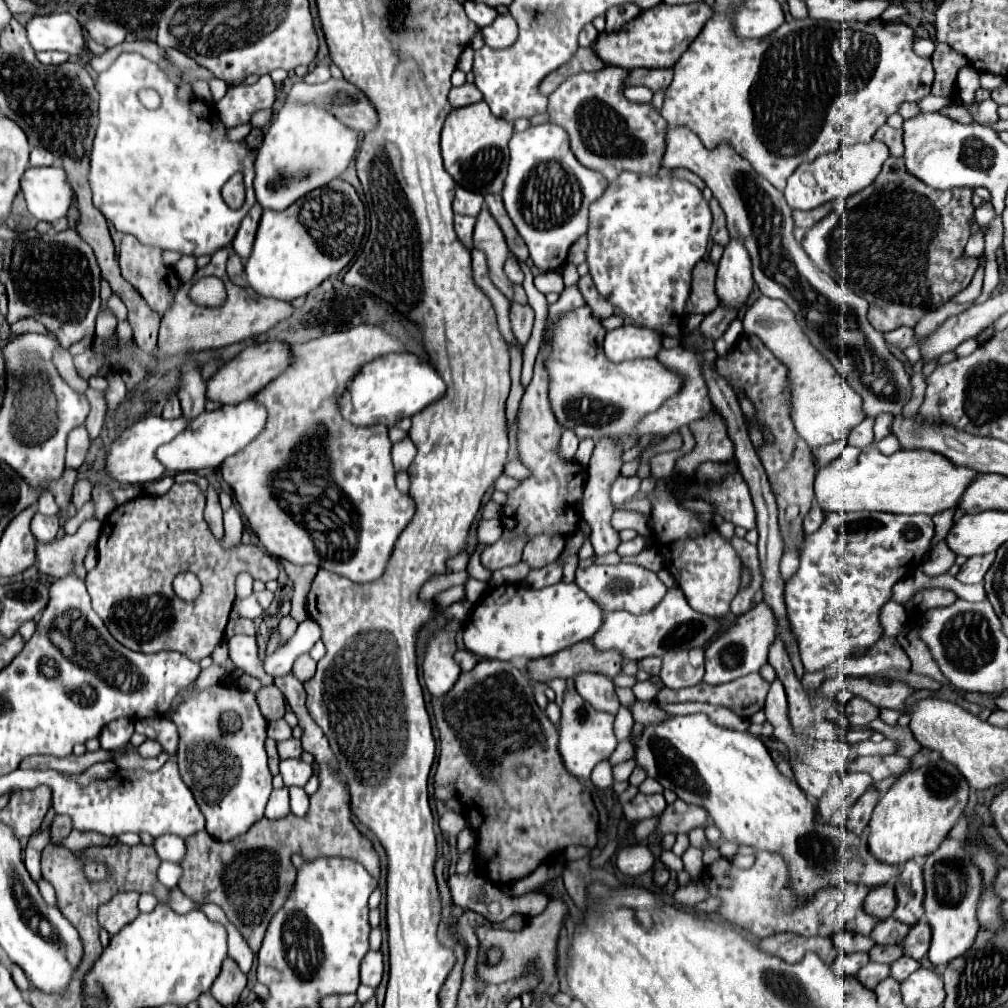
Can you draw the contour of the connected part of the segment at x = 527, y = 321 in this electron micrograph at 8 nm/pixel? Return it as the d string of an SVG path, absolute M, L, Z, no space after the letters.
M511 303L509 307L509 319L511 319L511 331L519 343L527 343L531 329L533 329L533 319L535 313L531 305L521 305L521 303Z

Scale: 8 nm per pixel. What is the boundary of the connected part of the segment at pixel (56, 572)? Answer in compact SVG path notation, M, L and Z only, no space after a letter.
M85 521L75 535L65 535L51 543L37 543L37 567L43 575L63 579L63 575L79 575L85 579L87 571L83 565L87 547L99 537L101 523Z

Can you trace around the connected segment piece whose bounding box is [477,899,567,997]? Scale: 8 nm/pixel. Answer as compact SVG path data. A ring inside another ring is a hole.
M563 899L555 901L555 913L539 913L539 929L521 929L521 931L505 931L505 929L493 929L489 935L489 945L479 945L481 953L491 949L493 945L503 949L503 959L497 967L481 967L477 981L481 983L503 983L507 979L517 979L527 963L535 963L539 969L541 981L539 987L533 991L533 997L537 997L541 991L547 991L549 995L555 995L559 991L559 977L557 977L557 943L559 943L559 931L561 923L567 915L567 905Z

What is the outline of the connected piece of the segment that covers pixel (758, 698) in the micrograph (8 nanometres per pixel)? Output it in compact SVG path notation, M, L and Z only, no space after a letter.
M751 673L747 677L739 677L731 683L723 683L723 685L707 685L707 683L699 683L695 687L687 687L687 689L679 689L673 691L669 687L663 687L661 679L657 675L653 675L649 679L651 683L655 683L659 687L659 693L655 697L655 701L659 701L659 705L669 705L669 703L685 703L685 701L699 701L699 703L711 703L711 705L721 705L731 709L733 713L749 719L751 715L755 715L757 711L761 711L765 707L765 697L769 691L769 683L759 675L759 673Z

